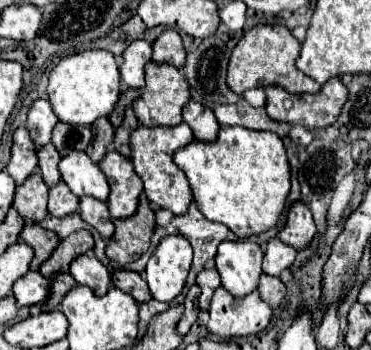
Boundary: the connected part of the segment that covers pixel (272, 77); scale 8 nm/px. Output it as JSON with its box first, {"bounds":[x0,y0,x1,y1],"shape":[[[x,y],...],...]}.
{"bounds":[228,26,320,96],"shape":[[[256,26],[248,30],[232,50],[232,58],[228,62],[228,86],[238,96],[246,90],[266,86],[280,86],[288,94],[316,94],[320,90],[320,84],[296,68],[298,56],[300,42],[286,26]]]}

